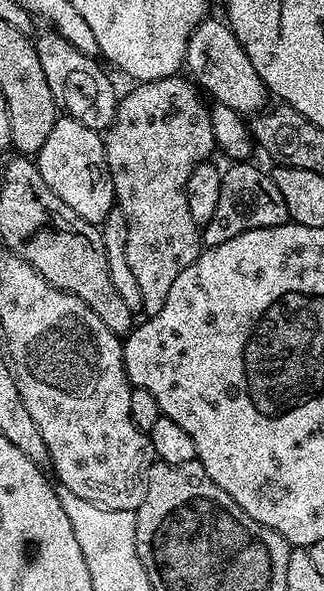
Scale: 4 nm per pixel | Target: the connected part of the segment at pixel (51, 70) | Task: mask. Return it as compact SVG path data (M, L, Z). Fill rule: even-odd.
M54 30L43 31L47 32L40 31L34 37L35 49L37 58L41 58L41 70L45 70L49 90L53 90L56 109L70 119L81 122L81 126L89 126L89 130L106 133L115 121L115 111L120 102L120 97L117 92L115 96L115 88L107 77L108 69L96 57L81 54L81 50L77 50L73 42L65 42L61 34Z

